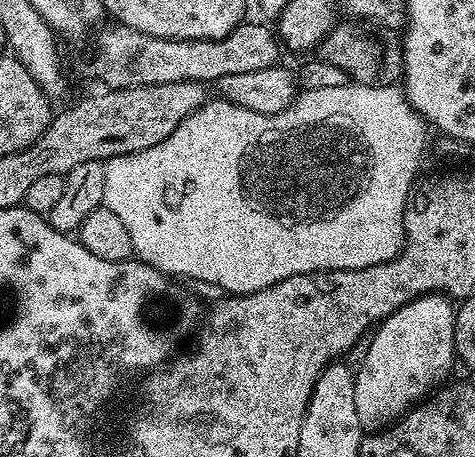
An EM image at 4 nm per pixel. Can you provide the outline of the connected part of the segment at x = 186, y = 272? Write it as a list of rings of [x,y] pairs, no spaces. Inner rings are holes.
[[[354,81],[334,89],[300,90],[295,102],[276,115],[253,113],[249,109],[241,109],[228,103],[222,97],[215,97],[203,106],[196,107],[169,133],[169,137],[165,137],[157,145],[106,160],[103,206],[123,222],[129,232],[132,252],[142,262],[168,277],[178,277],[187,292],[207,303],[219,302],[226,298],[227,293],[248,295],[277,285],[294,275],[308,275],[314,271],[360,271],[366,267],[388,263],[403,250],[403,214],[420,174],[419,129],[424,122],[419,115],[416,119],[407,119],[409,108],[411,106],[407,96],[398,86],[370,87]]]

